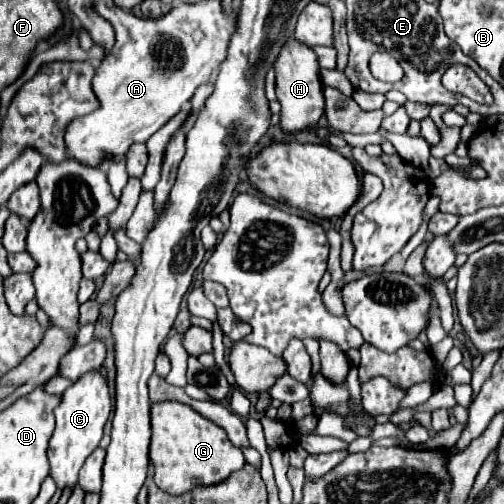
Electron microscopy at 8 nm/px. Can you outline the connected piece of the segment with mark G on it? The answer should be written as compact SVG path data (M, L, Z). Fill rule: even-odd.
M162 401L152 405L152 439L150 439L150 463L154 467L154 483L170 493L180 495L196 485L212 485L224 481L232 471L242 469L244 455L230 445L226 433L212 421L206 421L200 413L188 405Z

